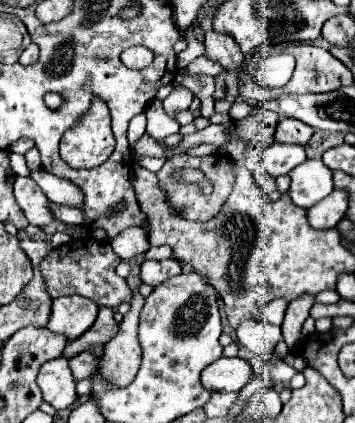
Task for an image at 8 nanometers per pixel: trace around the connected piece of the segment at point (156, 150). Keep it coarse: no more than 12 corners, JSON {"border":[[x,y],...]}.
{"border":[[148,133],[132,149],[136,157],[166,157]]}

